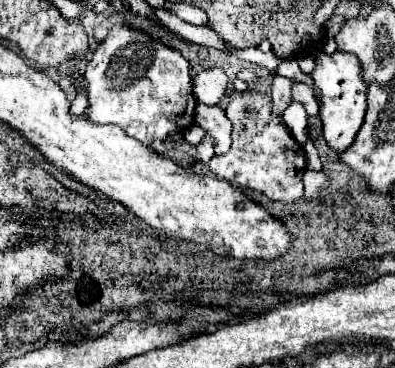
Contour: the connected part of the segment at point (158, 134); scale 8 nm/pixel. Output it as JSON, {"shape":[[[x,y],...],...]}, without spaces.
{"shape":[[[116,24],[86,64],[84,82],[88,86],[90,120],[112,122],[144,146],[152,140],[168,140],[168,134],[188,128],[194,122],[196,98],[188,74],[188,60],[162,40],[138,32],[126,24]]]}

